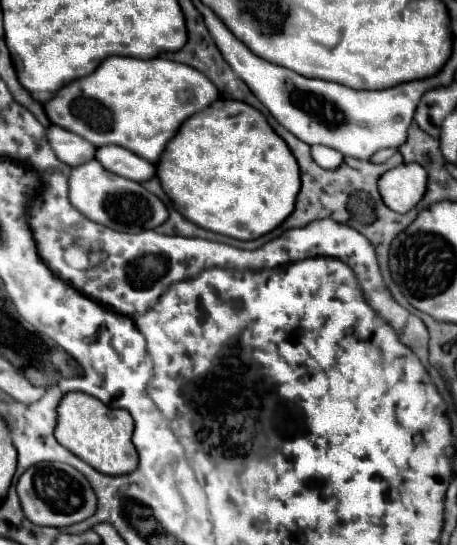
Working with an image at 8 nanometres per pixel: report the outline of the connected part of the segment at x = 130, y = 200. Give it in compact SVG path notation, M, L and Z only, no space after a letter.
M89 160L81 166L73 166L69 174L69 202L77 208L85 218L109 226L117 232L137 234L141 230L153 230L161 226L169 212L167 206L151 192L147 192L139 182L115 176L107 172L97 160Z

